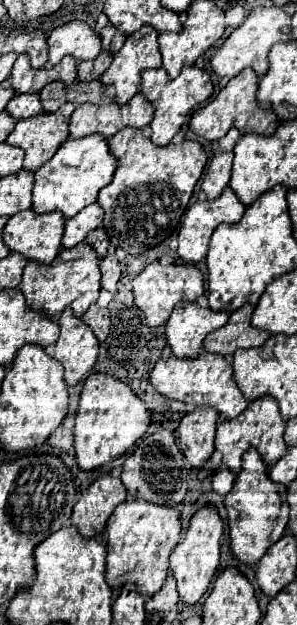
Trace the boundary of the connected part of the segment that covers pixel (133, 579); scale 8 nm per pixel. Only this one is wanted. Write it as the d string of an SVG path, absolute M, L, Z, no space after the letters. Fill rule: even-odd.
M143 499L119 503L107 521L107 583L113 589L133 583L139 593L157 593L169 575L169 555L181 539L181 519L175 507L161 507Z

